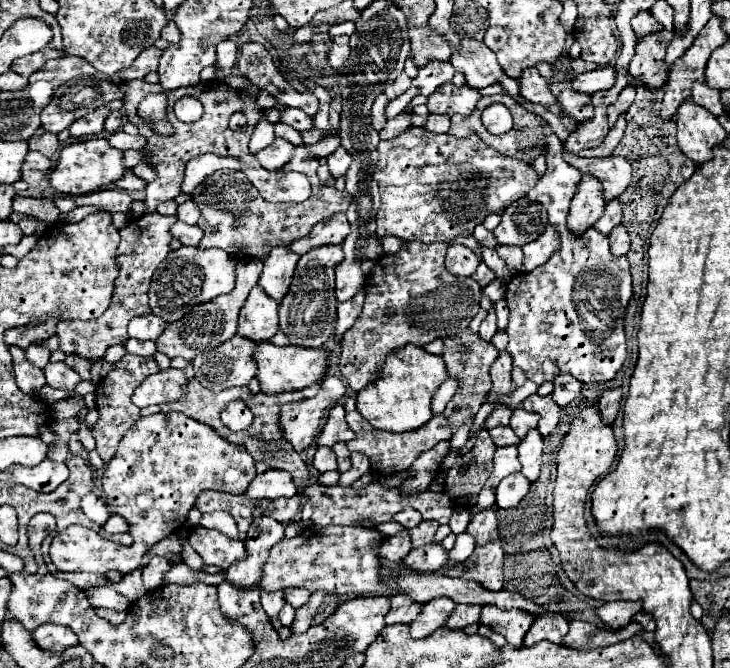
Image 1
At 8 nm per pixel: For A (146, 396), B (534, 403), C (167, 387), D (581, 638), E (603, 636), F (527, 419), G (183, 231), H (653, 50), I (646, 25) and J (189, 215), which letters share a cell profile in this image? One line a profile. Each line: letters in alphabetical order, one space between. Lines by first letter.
A C
B
D E
F
G
H
I
J

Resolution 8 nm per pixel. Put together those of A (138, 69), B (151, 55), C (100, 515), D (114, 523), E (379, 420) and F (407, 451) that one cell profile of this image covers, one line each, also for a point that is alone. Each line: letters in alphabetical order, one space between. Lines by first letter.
A B
C
D
E
F

